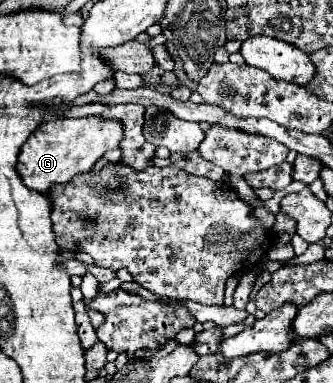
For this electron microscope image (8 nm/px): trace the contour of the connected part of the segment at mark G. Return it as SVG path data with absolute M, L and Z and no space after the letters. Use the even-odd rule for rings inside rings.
M102 117L60 119L42 123L22 145L16 169L26 187L38 193L46 193L52 185L70 183L74 175L90 171L106 151L118 147L122 135L124 131L118 121L106 121Z

